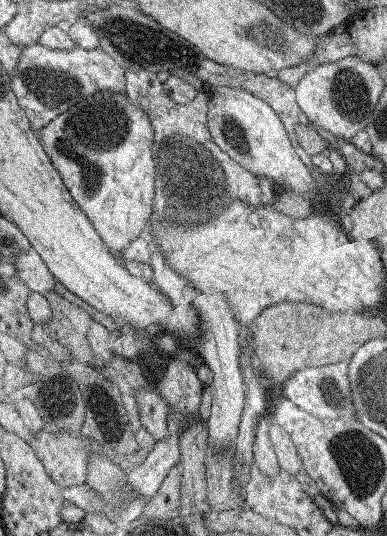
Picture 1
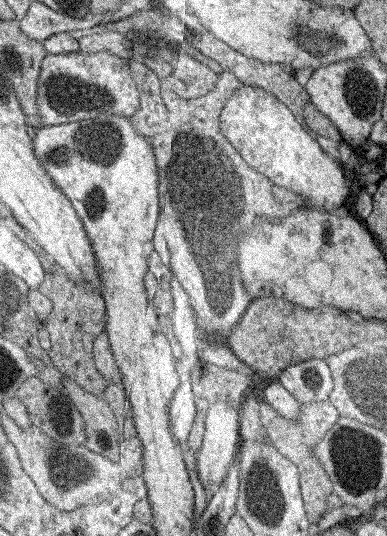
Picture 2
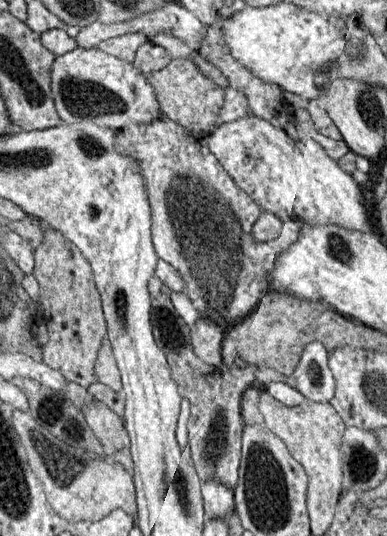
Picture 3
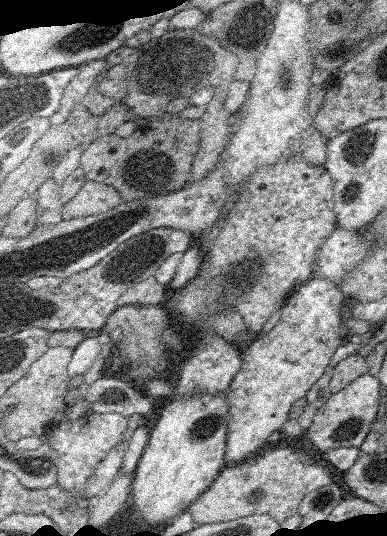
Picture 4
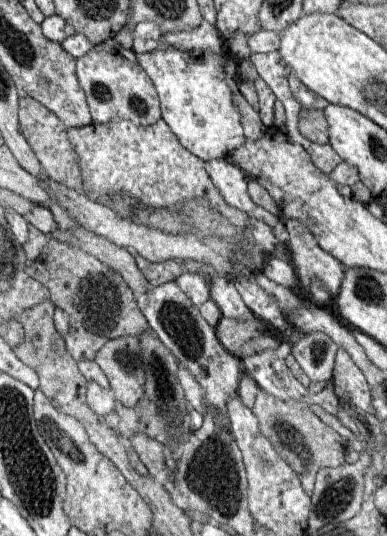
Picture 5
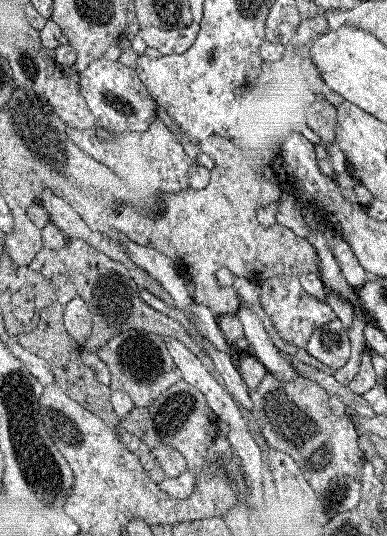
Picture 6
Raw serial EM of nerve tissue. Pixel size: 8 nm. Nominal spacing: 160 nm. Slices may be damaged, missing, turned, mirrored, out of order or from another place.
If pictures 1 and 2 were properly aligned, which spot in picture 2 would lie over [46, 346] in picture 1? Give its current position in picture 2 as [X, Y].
[53, 353]

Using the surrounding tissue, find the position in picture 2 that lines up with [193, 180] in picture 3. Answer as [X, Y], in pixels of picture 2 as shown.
[198, 161]

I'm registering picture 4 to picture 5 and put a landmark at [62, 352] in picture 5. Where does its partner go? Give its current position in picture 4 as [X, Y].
[96, 147]

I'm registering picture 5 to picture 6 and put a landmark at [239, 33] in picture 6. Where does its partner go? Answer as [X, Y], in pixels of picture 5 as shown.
[246, 28]

